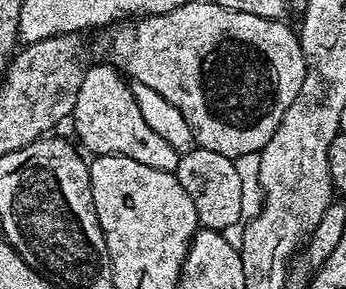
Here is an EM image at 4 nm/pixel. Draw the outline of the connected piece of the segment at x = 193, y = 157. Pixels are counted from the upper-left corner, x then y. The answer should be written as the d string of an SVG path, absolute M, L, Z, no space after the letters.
M195 148L181 154L175 176L178 184L186 188L186 196L194 200L196 215L203 229L228 232L235 222L241 221L242 179L238 177L238 168L233 159L218 156L218 152Z

